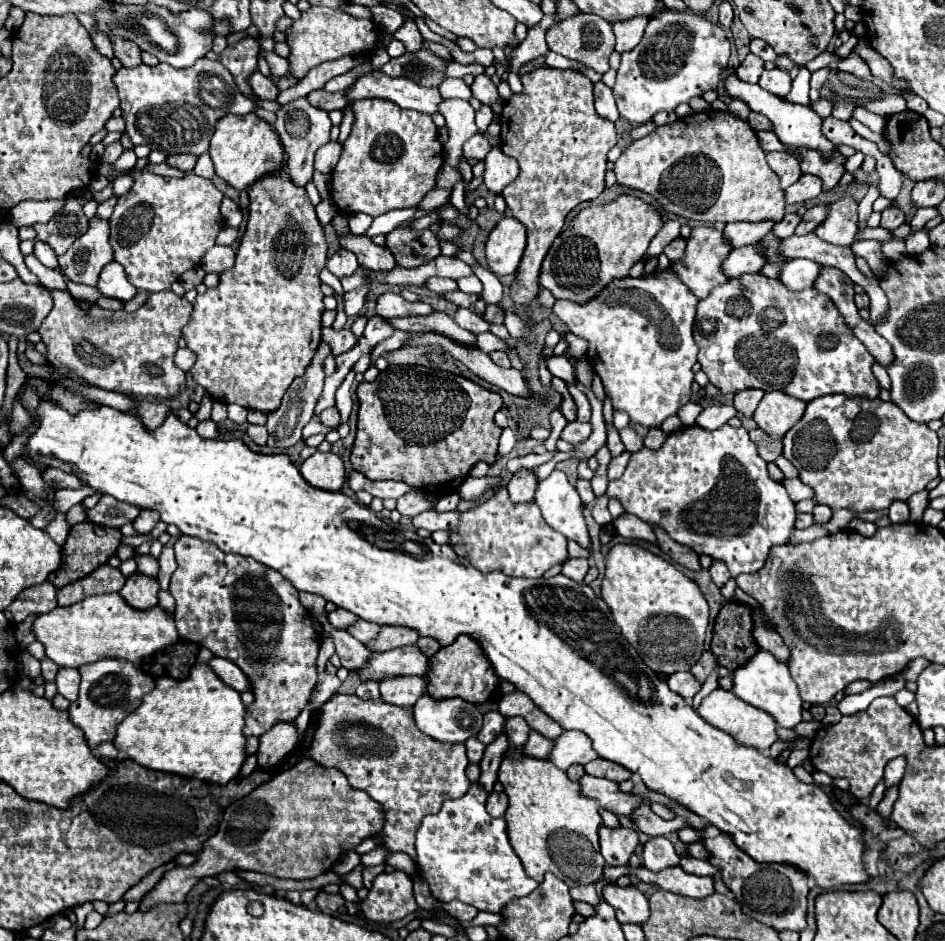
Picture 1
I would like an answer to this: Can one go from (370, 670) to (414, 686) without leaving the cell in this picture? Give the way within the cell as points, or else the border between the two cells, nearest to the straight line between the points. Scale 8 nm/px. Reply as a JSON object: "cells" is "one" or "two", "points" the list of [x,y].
{"cells":"two","points":[[378,682],[385,677],[403,677],[405,675],[416,675],[426,678]]}

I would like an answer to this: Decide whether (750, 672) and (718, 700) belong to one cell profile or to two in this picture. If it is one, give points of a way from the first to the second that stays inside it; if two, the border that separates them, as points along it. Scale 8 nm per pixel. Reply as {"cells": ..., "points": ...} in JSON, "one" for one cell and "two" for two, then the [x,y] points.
{"cells":"two","points":[[731,690],[740,700],[771,714],[771,717],[775,718],[779,727]]}

